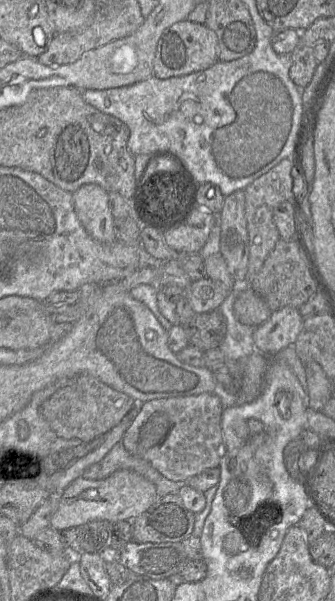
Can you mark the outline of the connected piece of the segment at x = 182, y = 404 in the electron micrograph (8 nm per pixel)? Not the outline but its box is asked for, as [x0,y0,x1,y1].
[122,392,225,483]

